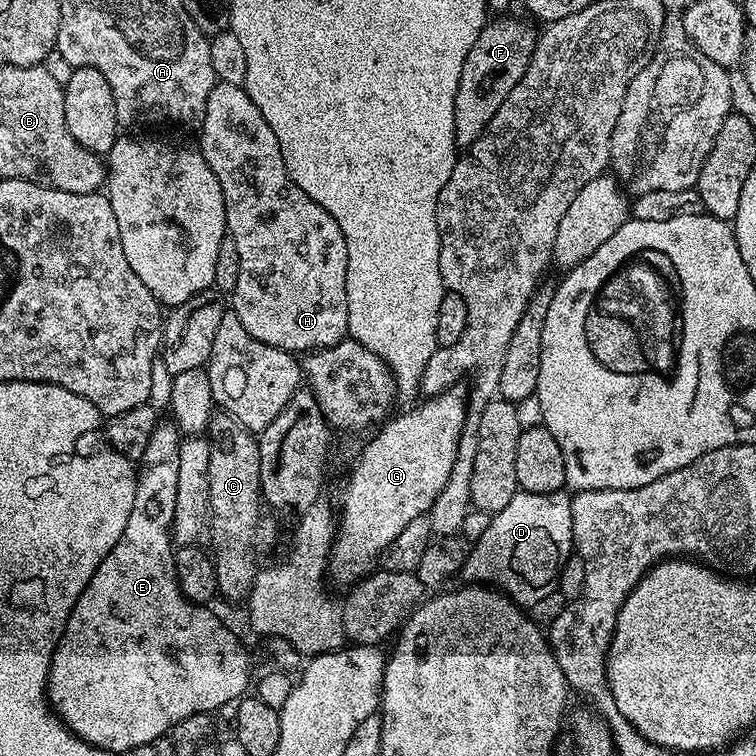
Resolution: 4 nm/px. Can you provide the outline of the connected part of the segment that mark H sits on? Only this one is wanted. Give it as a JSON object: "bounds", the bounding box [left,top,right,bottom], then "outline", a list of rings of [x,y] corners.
{"bounds":[198,82,348,354],"outline":[[[217,82],[210,90],[210,98],[206,98],[206,118],[198,129],[200,144],[198,150],[206,158],[210,170],[214,170],[214,178],[218,178],[218,186],[222,186],[222,198],[226,206],[227,235],[234,238],[234,246],[238,246],[238,282],[230,293],[230,308],[235,312],[238,322],[246,326],[246,330],[258,342],[266,342],[275,348],[282,348],[293,354],[307,354],[318,348],[329,348],[348,336],[348,299],[346,298],[346,266],[348,265],[348,251],[346,238],[334,222],[334,218],[325,208],[318,206],[314,198],[310,198],[290,178],[286,170],[286,162],[282,158],[282,150],[278,146],[278,138],[274,138],[274,130],[270,130],[270,122],[262,118],[262,110],[254,106],[248,93],[239,84],[222,84]]]}

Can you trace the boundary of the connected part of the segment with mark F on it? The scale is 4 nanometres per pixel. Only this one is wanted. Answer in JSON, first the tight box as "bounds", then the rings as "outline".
{"bounds":[454,15,538,150],"outline":[[[510,15],[489,19],[474,46],[470,46],[470,54],[466,54],[462,78],[458,78],[458,94],[454,98],[457,149],[467,150],[484,133],[490,118],[498,114],[510,90],[522,82],[522,74],[526,74],[530,66],[530,57],[534,54],[538,39],[537,29],[532,29],[527,19],[515,20]]]}

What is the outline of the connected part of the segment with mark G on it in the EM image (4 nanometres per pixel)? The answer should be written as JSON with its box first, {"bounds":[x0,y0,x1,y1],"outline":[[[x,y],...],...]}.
{"bounds":[327,386,469,582],"outline":[[[453,386],[423,402],[401,416],[393,415],[361,450],[348,476],[344,509],[338,512],[338,527],[327,563],[331,575],[333,572],[340,580],[356,582],[369,575],[377,567],[376,559],[387,553],[398,534],[414,518],[427,516],[442,486],[446,486],[450,470],[454,470],[460,435],[469,413],[465,389],[463,392],[460,386]]]}

